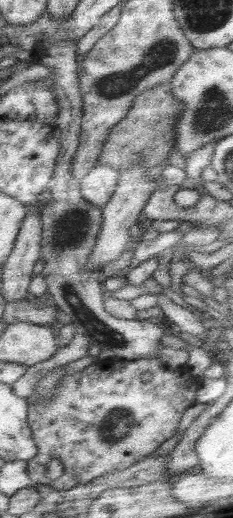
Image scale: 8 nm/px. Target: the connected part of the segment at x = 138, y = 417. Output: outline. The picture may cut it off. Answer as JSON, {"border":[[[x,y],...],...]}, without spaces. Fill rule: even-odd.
{"border":[[[153,357],[135,359],[135,361],[115,361],[115,363],[117,363],[117,367],[123,367],[123,369],[117,369],[117,371],[111,373],[111,367],[105,367],[103,363],[96,361],[86,369],[83,369],[83,371],[65,375],[63,386],[58,389],[56,396],[52,399],[53,403],[51,403],[51,405],[47,405],[45,409],[43,409],[43,407],[35,407],[35,405],[28,407],[28,426],[31,428],[32,438],[37,446],[36,456],[27,461],[29,476],[32,484],[34,483],[34,487],[43,485],[48,488],[65,491],[73,487],[78,487],[79,485],[86,485],[87,483],[94,481],[97,477],[102,477],[108,473],[127,469],[134,463],[151,455],[151,453],[153,453],[153,451],[155,451],[164,441],[167,441],[167,439],[176,433],[176,429],[179,427],[179,421],[181,421],[183,413],[187,408],[190,408],[195,404],[197,390],[205,381],[205,379],[199,379],[199,377],[191,377],[184,368],[169,368],[168,366],[161,364],[161,361],[158,358]],[[147,372],[152,374],[151,379],[149,379],[149,381],[143,381],[141,376]],[[50,459],[59,459],[63,464],[63,476],[59,477],[59,479],[49,479],[49,477],[47,477],[47,465],[49,465]]]}

